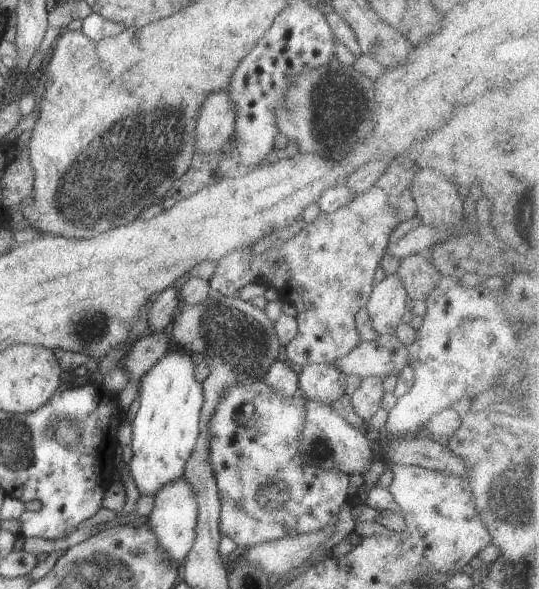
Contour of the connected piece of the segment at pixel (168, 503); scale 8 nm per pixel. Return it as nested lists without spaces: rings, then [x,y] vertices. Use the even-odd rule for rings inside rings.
[[[185,476],[175,482],[167,482],[163,488],[157,490],[153,510],[147,516],[147,524],[149,524],[151,532],[155,532],[159,548],[163,548],[167,552],[167,556],[171,558],[171,564],[180,566],[191,550],[196,539],[198,516],[199,504],[195,500],[195,490],[191,488],[191,484],[187,482]]]

